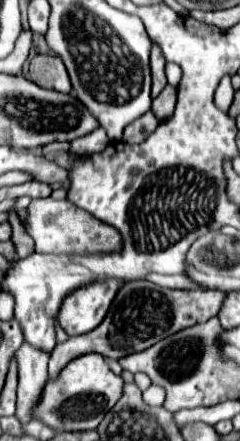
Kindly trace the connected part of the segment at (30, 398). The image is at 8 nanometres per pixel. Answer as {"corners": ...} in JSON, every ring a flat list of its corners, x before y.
{"corners":[[21,346,17,350,17,360,19,360,19,388,17,388,17,420,21,424,29,424,35,418,35,410,41,402,43,396,43,388,47,384,47,360,49,354,41,354,41,350,31,350,31,346]]}

